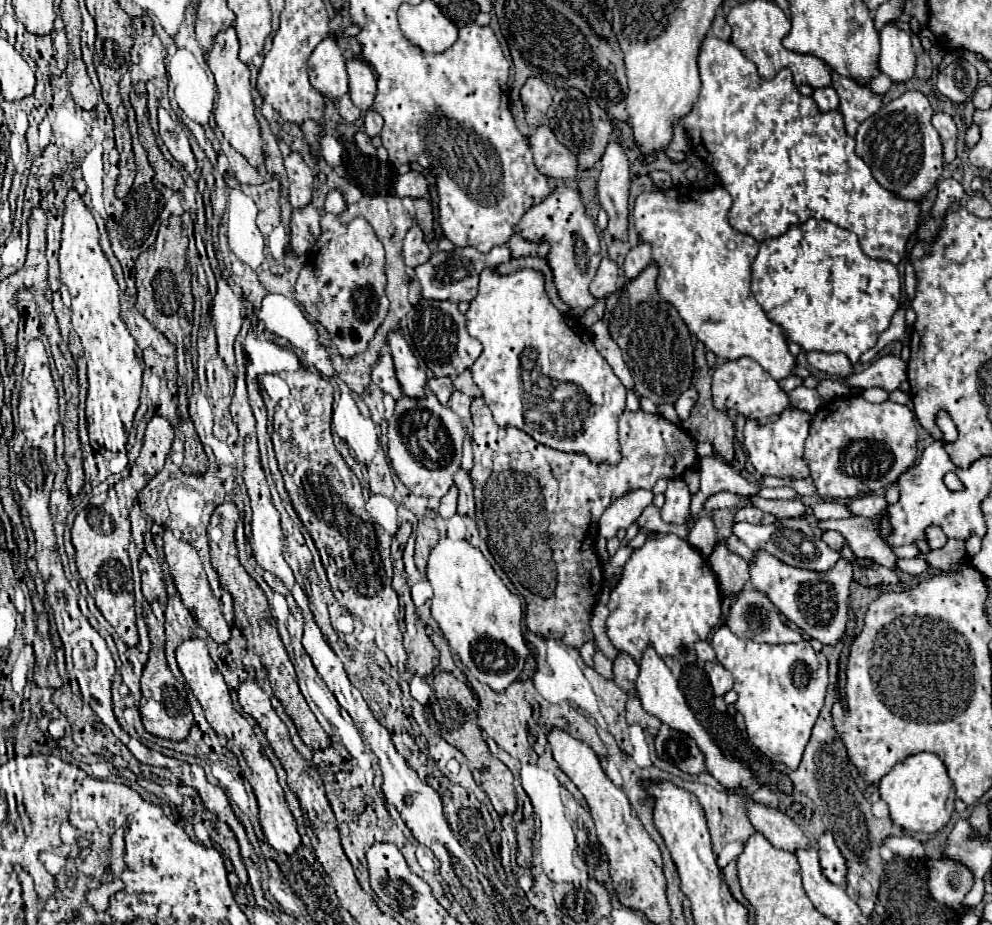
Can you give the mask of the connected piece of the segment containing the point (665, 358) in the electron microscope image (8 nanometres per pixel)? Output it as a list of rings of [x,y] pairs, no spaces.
[[[652,261],[636,279],[614,291],[606,301],[604,321],[612,339],[622,349],[630,375],[642,397],[656,405],[674,405],[678,395],[692,385],[694,373],[694,345],[692,335],[682,323],[682,317],[670,303],[666,303],[656,289],[658,265]]]

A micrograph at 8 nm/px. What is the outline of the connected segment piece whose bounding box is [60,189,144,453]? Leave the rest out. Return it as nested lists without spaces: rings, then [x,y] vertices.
[[[72,189],[66,197],[64,209],[64,227],[62,227],[62,247],[60,247],[60,281],[68,287],[72,297],[72,327],[82,339],[84,359],[88,363],[88,392],[86,397],[86,419],[88,419],[88,435],[100,447],[120,453],[126,445],[128,433],[132,429],[134,413],[138,409],[138,399],[142,388],[142,351],[136,345],[134,337],[126,329],[124,321],[120,319],[120,287],[116,283],[112,265],[108,263],[106,255],[100,247],[100,233],[92,213],[86,209],[82,197]]]

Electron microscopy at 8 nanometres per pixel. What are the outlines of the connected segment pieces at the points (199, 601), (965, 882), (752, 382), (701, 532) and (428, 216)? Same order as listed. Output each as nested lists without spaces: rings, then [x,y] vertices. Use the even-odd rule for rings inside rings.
[[[166,531],[164,533],[164,555],[166,555],[166,561],[170,565],[170,573],[174,577],[174,583],[176,583],[176,589],[182,597],[182,603],[188,607],[188,611],[192,613],[192,617],[198,621],[198,625],[202,629],[206,629],[206,633],[216,641],[216,643],[228,643],[230,639],[230,627],[226,625],[224,617],[222,617],[222,611],[218,607],[218,601],[214,599],[214,593],[210,591],[210,585],[208,585],[208,579],[206,579],[206,573],[204,573],[204,567],[202,567],[202,561],[198,557],[198,551],[186,543],[186,541],[180,541],[172,535],[172,531]]]
[[[944,857],[932,861],[928,871],[928,891],[936,901],[948,905],[950,909],[960,909],[970,887],[972,873],[964,865]]]
[[[750,357],[726,361],[724,365],[716,367],[712,375],[712,397],[716,409],[742,413],[748,419],[766,419],[770,415],[782,413],[788,407],[786,393],[778,387],[778,383],[770,377],[770,373],[764,371],[762,365]]]
[[[706,515],[698,517],[694,529],[688,535],[688,543],[696,551],[700,551],[706,559],[710,557],[710,553],[714,551],[714,545],[716,545],[716,529],[714,529],[714,523],[710,517],[706,517]]]
[[[416,199],[416,223],[420,225],[420,229],[424,231],[424,241],[430,243],[434,239],[434,231],[432,231],[432,205],[428,203],[428,199]]]

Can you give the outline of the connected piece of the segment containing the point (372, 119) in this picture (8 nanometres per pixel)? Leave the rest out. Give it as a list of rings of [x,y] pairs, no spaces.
[[[370,109],[370,111],[366,113],[364,127],[366,127],[366,133],[368,133],[370,137],[380,135],[380,131],[382,131],[382,127],[384,127],[384,119],[382,119],[374,109]]]

